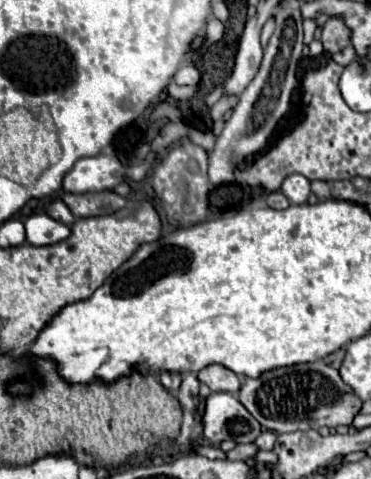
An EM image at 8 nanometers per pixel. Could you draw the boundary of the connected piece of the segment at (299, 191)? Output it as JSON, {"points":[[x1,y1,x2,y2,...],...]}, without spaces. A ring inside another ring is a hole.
{"points":[[294,173,294,175,284,179,280,191,290,199,292,205,302,205,310,197,310,181,304,175]]}

